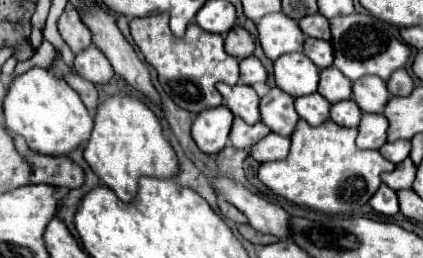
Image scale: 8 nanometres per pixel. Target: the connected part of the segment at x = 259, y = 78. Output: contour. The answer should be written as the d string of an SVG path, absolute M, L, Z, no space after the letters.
M256 56L240 60L240 82L248 86L256 82L266 82L266 70Z

